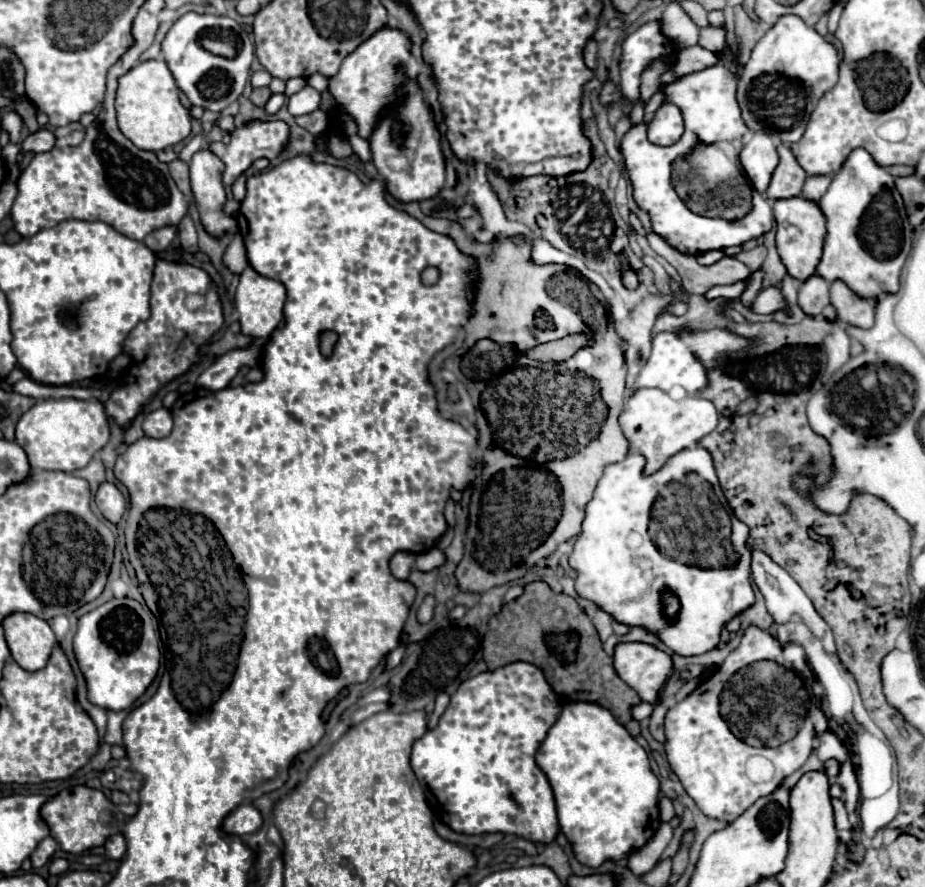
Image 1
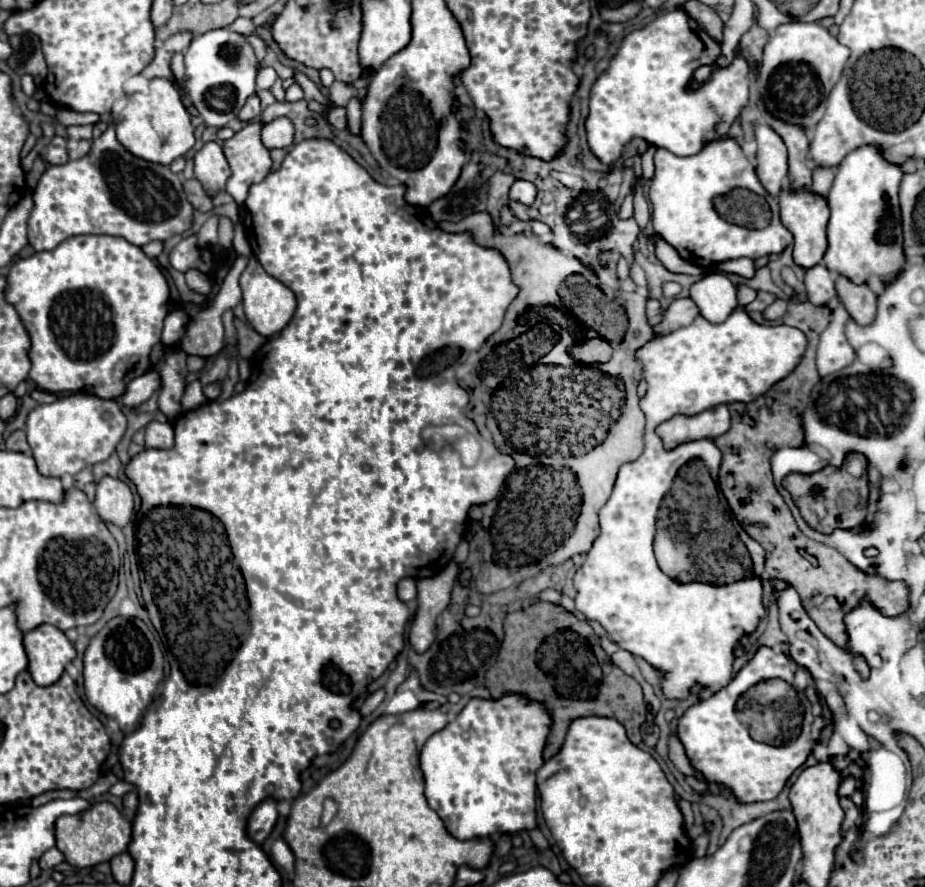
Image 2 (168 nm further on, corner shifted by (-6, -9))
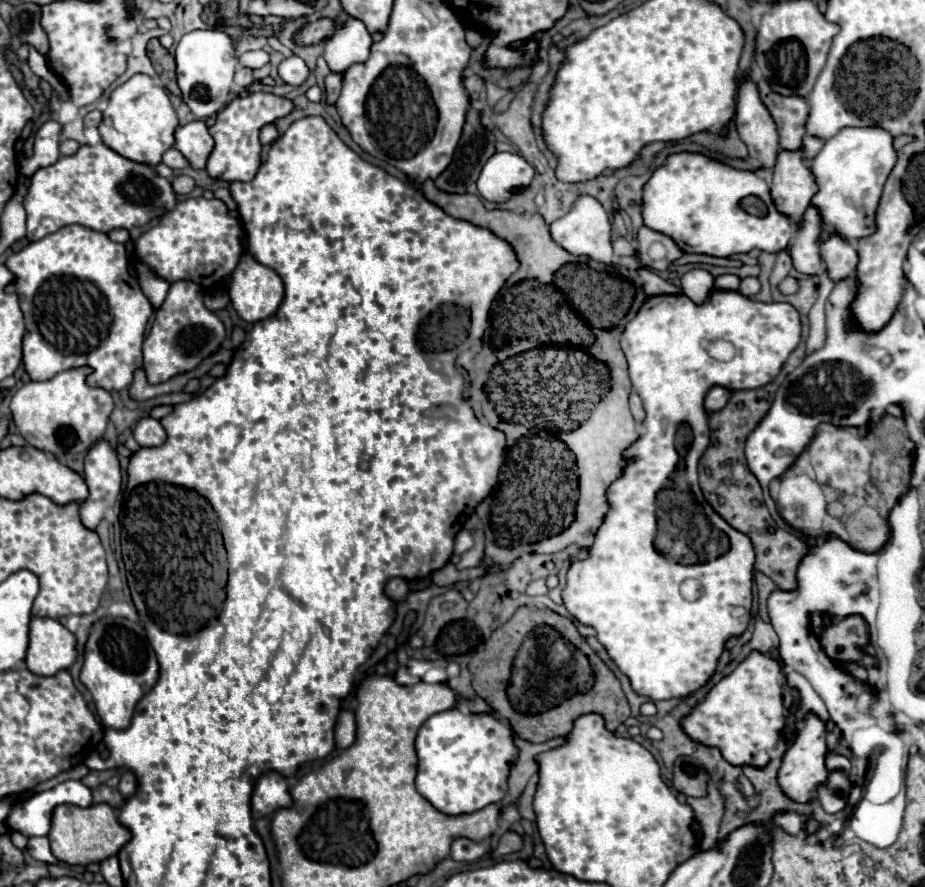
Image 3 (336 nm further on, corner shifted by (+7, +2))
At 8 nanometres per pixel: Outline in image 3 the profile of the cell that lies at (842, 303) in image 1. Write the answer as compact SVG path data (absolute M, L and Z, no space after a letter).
M832 233L826 241L822 241L820 249L822 249L822 259L826 263L826 271L832 281L840 281L848 275L854 275L858 265L858 253L852 241Z

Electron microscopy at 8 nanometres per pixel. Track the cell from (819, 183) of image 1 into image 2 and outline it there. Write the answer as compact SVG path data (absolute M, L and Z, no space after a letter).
M813 168L811 192L827 196L829 194L829 186L833 186L833 174L835 172L831 168Z

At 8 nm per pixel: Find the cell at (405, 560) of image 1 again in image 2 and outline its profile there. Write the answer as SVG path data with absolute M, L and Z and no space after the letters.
M401 578L401 582L397 584L397 594L403 602L409 602L413 598L417 598L417 588L415 588L415 580L413 578Z

